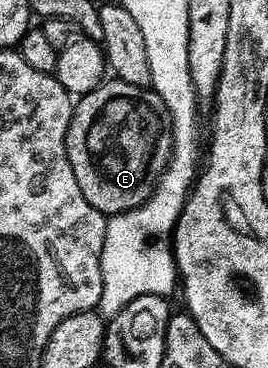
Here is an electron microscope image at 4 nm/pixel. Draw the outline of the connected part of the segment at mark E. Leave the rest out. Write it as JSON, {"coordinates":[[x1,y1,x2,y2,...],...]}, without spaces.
{"coordinates":[[110,78,74,102,65,148,83,197,107,217,127,213,151,197,165,172,173,152,173,122,152,89]]}

